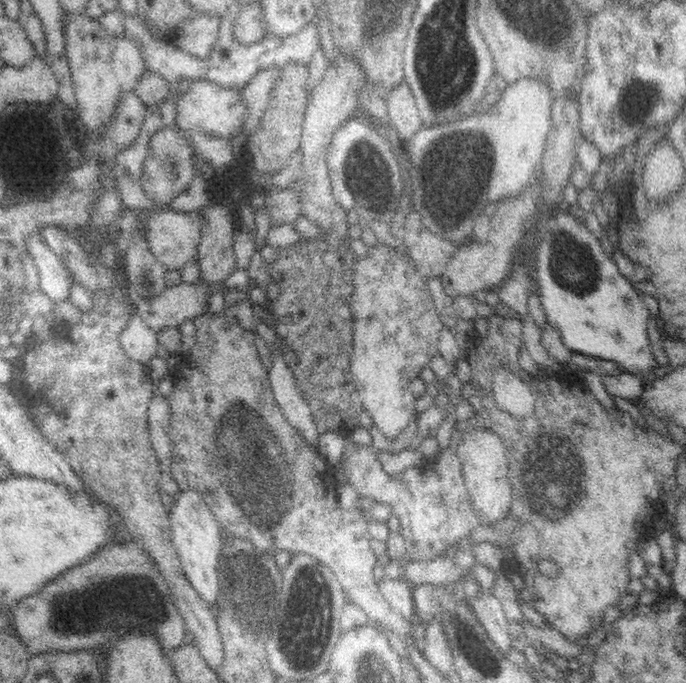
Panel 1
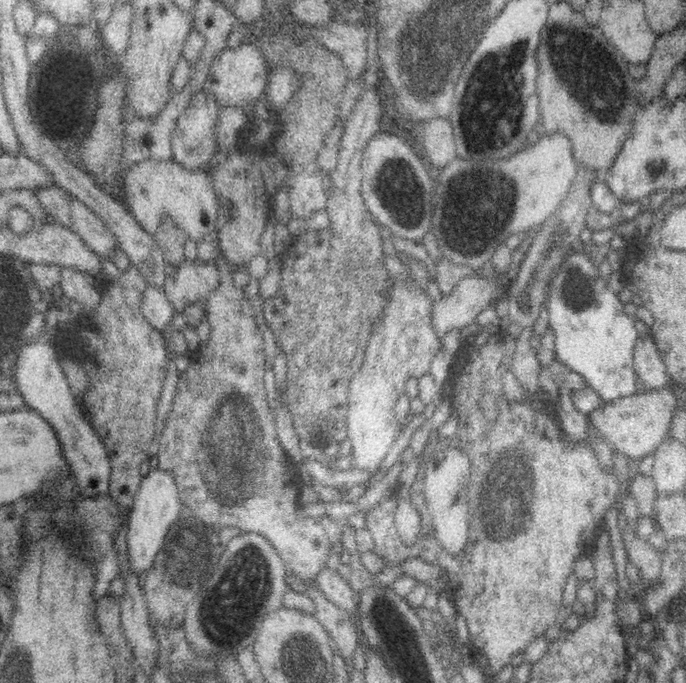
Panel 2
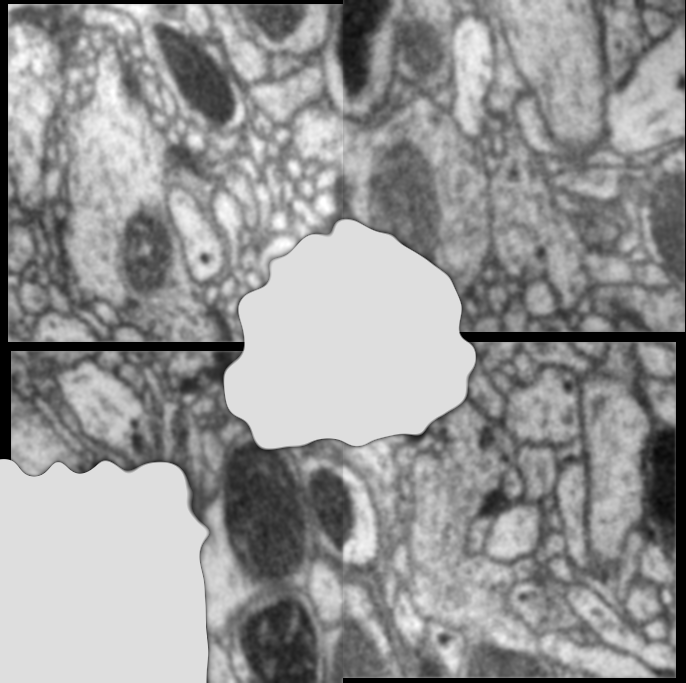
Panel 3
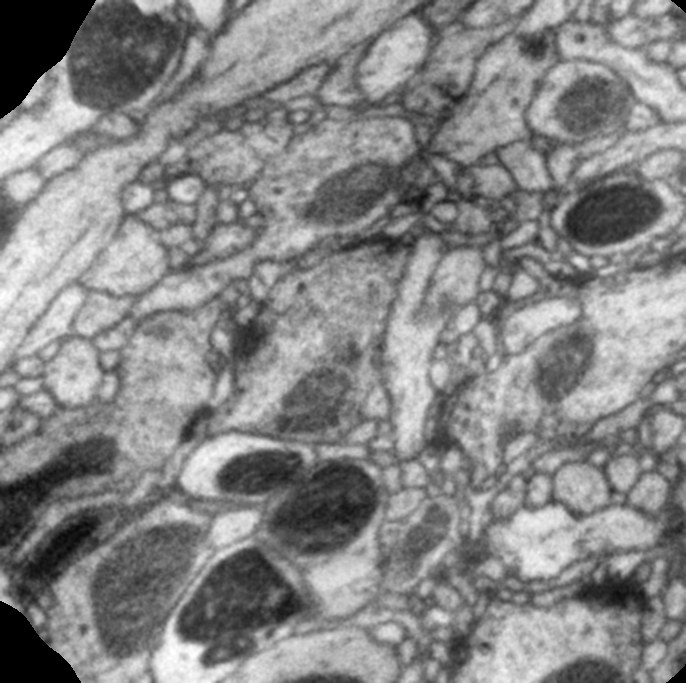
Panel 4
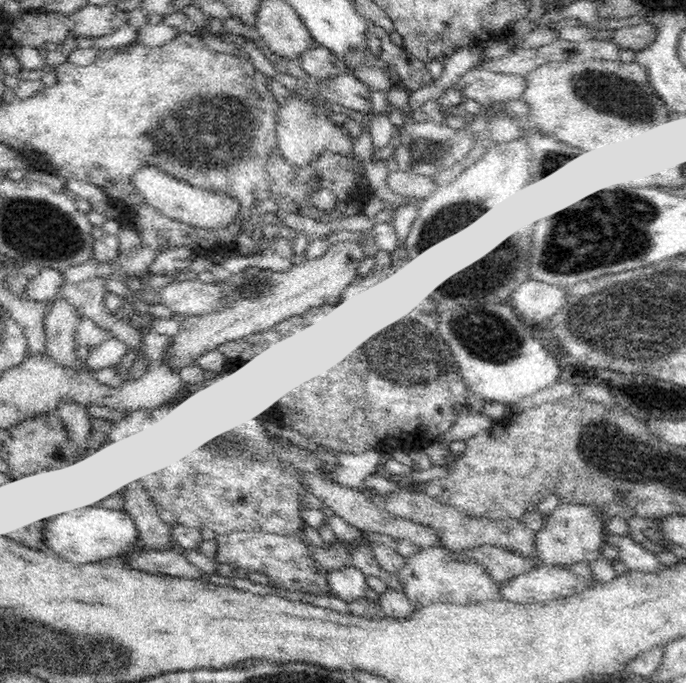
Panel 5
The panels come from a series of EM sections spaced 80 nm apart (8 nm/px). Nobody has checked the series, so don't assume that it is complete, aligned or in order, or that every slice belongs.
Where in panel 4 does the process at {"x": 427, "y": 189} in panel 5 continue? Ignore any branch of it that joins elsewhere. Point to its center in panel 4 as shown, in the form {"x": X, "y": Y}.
{"x": 401, "y": 506}

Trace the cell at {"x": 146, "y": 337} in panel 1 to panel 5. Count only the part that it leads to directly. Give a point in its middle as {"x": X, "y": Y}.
{"x": 349, "y": 583}

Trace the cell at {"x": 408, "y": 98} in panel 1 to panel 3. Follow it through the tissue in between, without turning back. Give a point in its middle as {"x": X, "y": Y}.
{"x": 329, "y": 599}

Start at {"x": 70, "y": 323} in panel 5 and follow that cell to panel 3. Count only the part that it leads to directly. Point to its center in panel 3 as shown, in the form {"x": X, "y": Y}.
{"x": 280, "y": 98}

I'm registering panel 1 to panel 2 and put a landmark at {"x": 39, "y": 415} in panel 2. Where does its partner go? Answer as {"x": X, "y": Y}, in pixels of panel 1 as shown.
{"x": 32, "y": 479}

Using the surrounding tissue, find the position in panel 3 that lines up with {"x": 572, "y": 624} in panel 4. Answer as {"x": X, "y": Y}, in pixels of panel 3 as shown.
{"x": 28, "y": 428}

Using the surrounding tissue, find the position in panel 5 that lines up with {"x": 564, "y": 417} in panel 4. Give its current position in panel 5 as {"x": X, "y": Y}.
{"x": 245, "y": 81}

